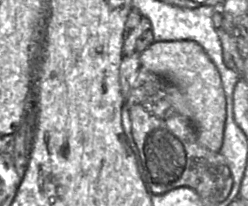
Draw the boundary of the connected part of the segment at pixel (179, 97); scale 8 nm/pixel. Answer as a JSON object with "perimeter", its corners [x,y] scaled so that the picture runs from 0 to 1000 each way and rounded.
{"perimeter":[[[770,194],[621,199],[560,262],[560,291],[569,325],[690,408],[690,505],[710,544],[770,587],[798,689],[847,733],[887,733],[911,583],[911,471],[887,359],[823,238]]]}

